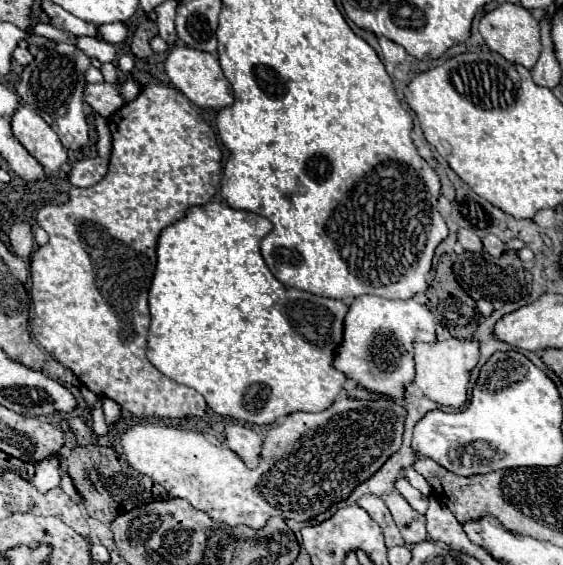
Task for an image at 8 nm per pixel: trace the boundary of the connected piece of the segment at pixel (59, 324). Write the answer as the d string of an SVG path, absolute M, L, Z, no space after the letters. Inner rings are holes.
M147 84L141 88L139 96L131 102L127 102L123 108L119 108L109 120L107 124L111 126L111 134L113 134L113 152L111 152L111 160L109 160L109 172L107 176L91 186L91 188L73 188L71 190L71 198L67 204L47 205L43 206L37 212L37 224L49 234L49 242L45 246L41 246L30 261L30 276L33 280L31 286L31 300L35 306L35 318L31 322L31 332L35 336L35 340L51 354L55 356L63 366L67 366L69 370L75 372L75 376L89 386L91 392L95 392L97 396L107 396L113 398L121 404L123 410L131 412L133 416L139 418L187 418L187 416L203 416L207 410L205 398L195 392L193 388L181 386L177 382L173 382L171 378L163 376L145 356L145 348L147 348L147 330L149 330L149 308L147 308L147 290L151 286L151 278L153 278L153 270L155 270L155 244L157 244L157 236L159 232L179 220L185 210L189 206L201 206L205 202L209 202L213 198L213 194L217 192L219 180L221 180L221 150L217 146L217 138L215 132L211 130L211 126L197 114L195 106L189 102L189 98L185 94L181 94L179 90L167 86L167 84Z

